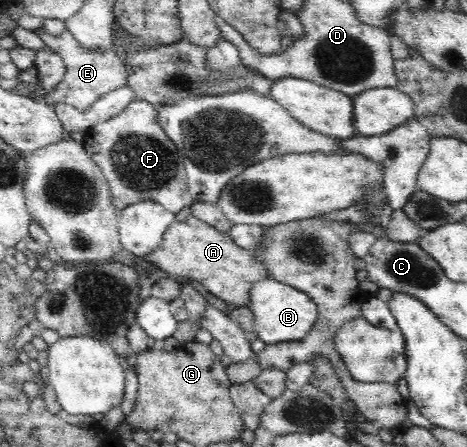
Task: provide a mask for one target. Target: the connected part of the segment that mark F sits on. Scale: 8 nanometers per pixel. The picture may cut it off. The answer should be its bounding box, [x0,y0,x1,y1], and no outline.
[82,100,194,214]

